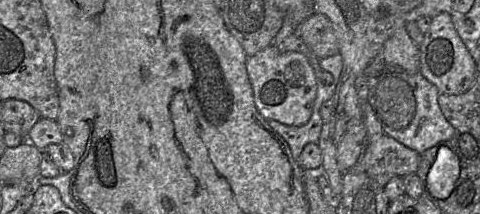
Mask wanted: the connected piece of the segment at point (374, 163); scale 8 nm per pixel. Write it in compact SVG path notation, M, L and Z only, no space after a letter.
M383 134L367 140L359 163L372 180L384 187L395 176L415 173L419 157L420 153Z

